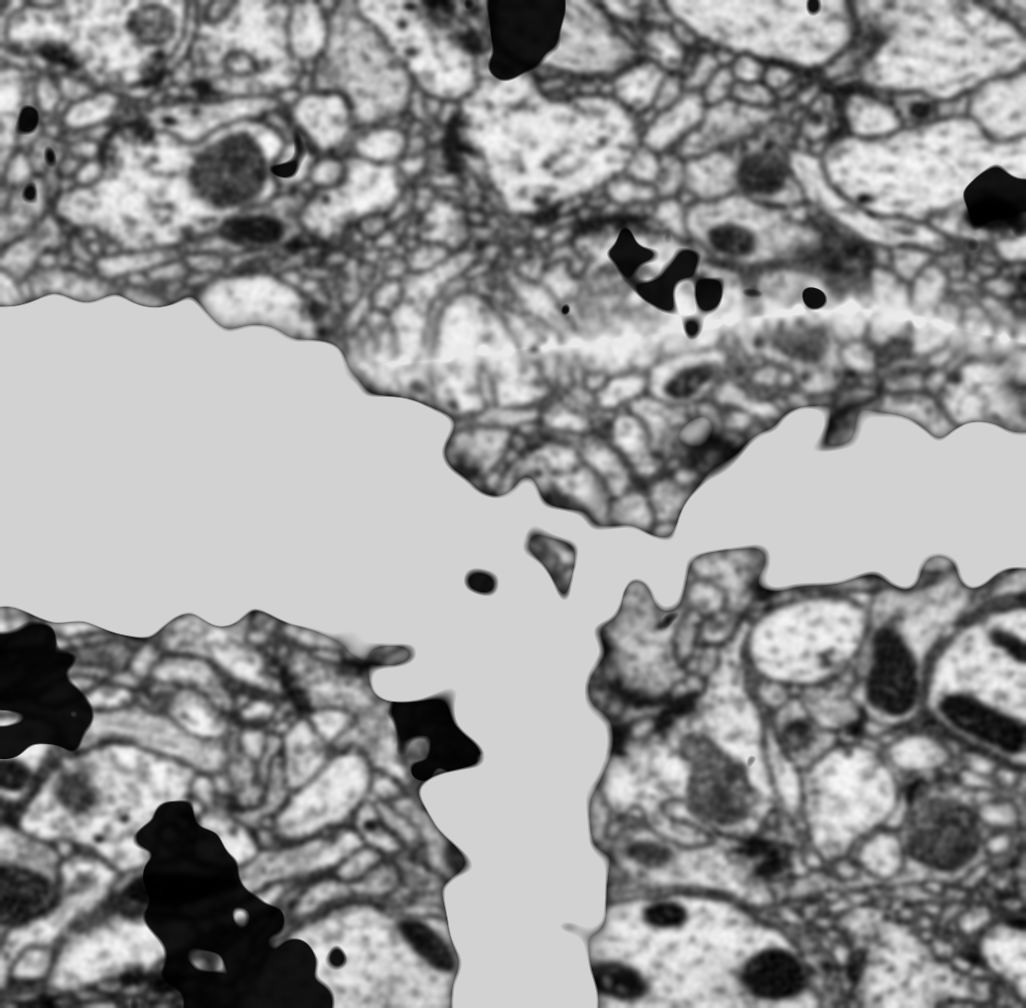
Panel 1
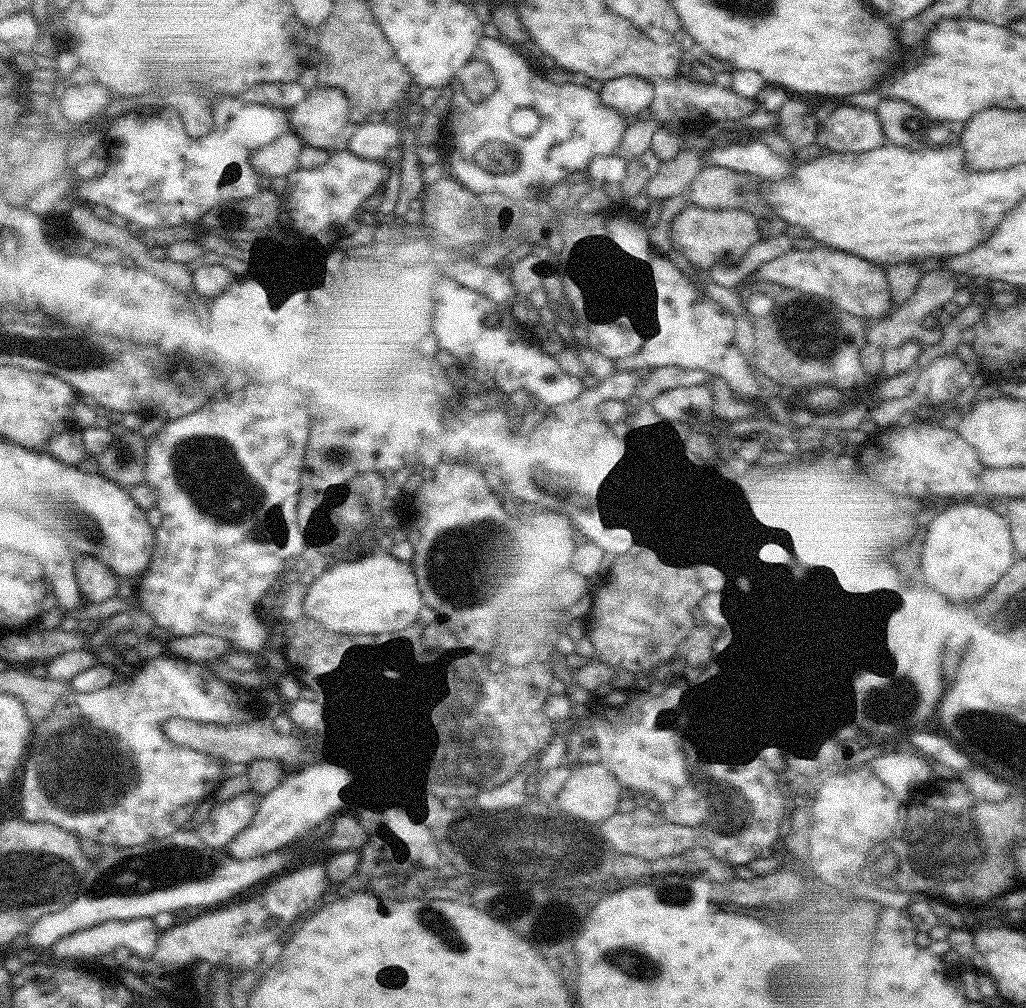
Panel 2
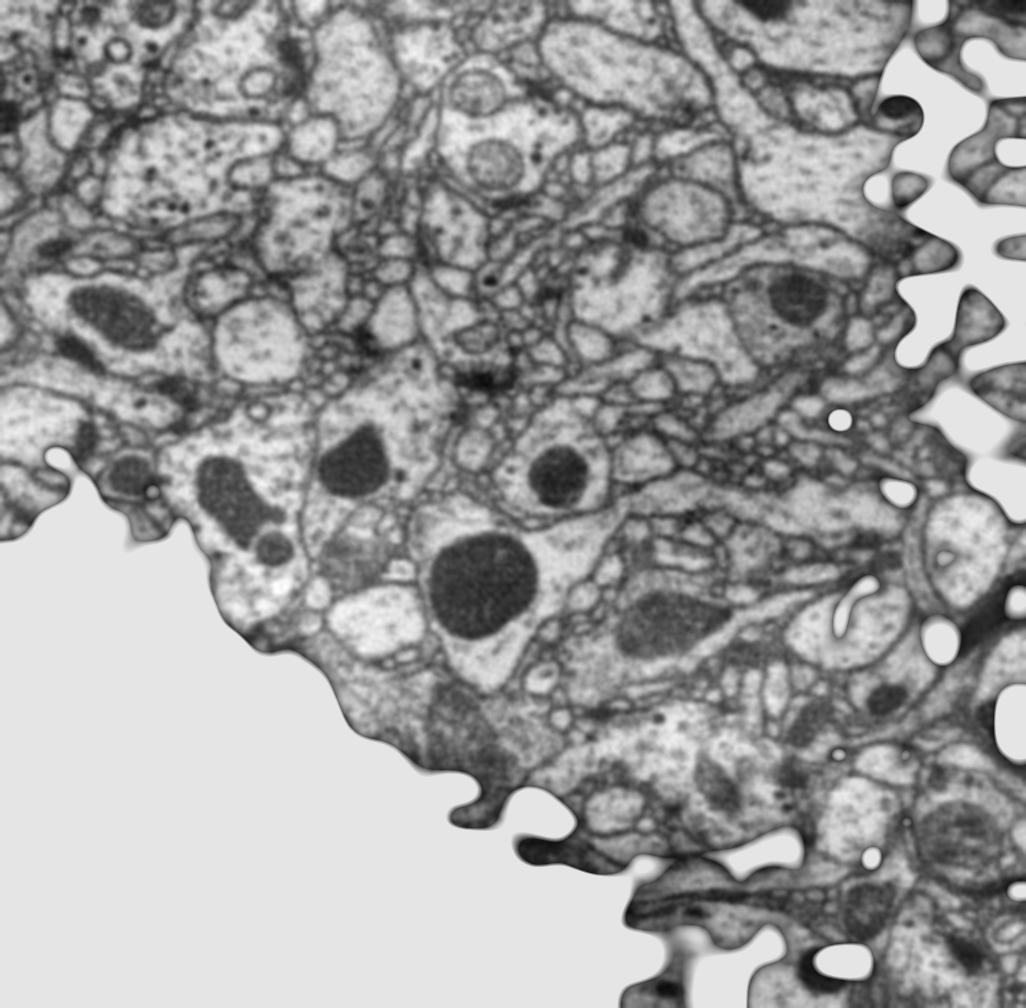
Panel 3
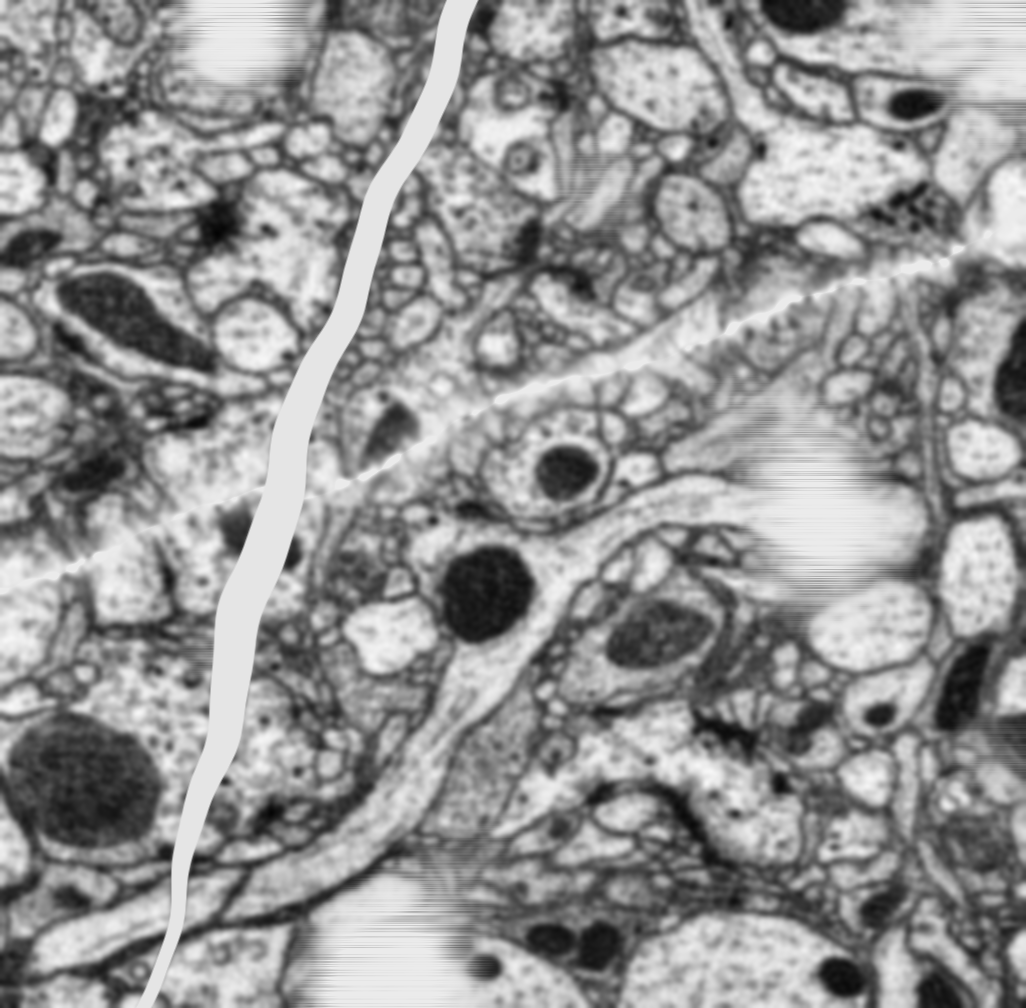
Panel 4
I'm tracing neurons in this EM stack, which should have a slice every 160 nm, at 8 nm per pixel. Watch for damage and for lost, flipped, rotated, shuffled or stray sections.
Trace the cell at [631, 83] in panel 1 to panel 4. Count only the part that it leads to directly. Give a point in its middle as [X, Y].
[614, 134]

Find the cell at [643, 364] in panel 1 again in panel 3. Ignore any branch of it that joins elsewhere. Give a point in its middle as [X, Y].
[593, 346]

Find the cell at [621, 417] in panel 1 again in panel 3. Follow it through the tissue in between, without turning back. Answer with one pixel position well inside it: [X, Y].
[642, 456]

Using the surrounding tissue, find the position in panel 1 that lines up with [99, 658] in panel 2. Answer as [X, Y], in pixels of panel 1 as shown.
[99, 677]

